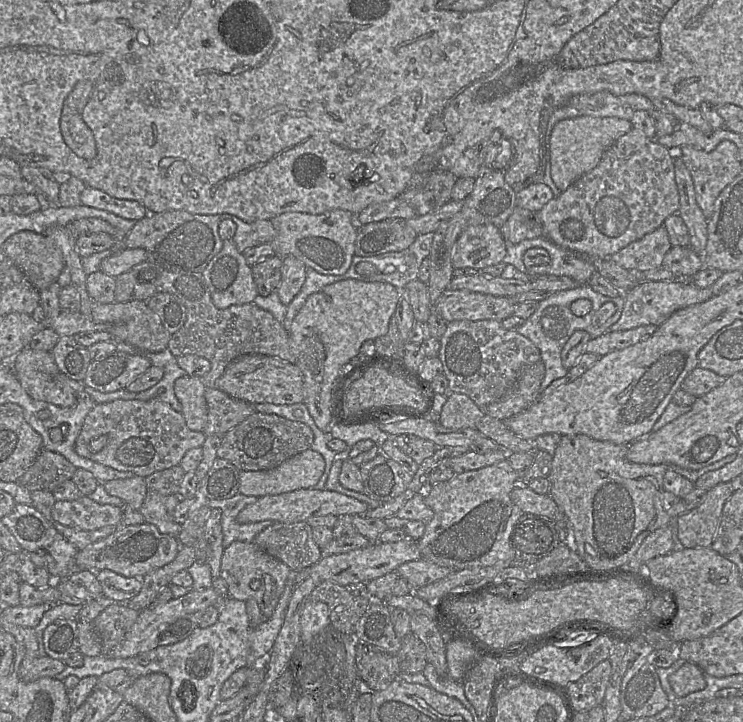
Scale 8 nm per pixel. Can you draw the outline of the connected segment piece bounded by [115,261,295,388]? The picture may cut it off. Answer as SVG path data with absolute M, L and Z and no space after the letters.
M143 261L115 277L115 280L116 302L147 301L162 292L172 294L182 301L186 309L186 321L171 335L167 348L175 357L192 354L210 361L210 371L201 378L205 387L217 388L217 380L227 365L243 355L262 354L295 364L295 355L290 348L289 335L283 323L253 302L232 305L225 309L217 308L202 272L174 272L149 261Z

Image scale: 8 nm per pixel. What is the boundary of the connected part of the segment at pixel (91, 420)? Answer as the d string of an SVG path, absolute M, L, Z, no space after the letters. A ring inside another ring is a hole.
M159 399L121 400L96 403L86 415L81 431L76 438L75 451L78 455L118 471L130 471L146 478L156 471L180 465L185 453L202 447L207 436L202 431L192 431L185 423L182 413ZM100 435L109 438L99 452L90 450L90 442Z

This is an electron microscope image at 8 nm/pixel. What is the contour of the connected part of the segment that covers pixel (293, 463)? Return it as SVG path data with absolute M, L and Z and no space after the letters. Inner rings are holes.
M311 448L269 470L240 471L239 492L258 498L312 488L325 469L323 456Z

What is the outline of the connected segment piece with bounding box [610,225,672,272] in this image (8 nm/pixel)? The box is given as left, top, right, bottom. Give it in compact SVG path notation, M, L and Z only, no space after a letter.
M661 225L611 255L610 260L627 270L644 272L662 267L664 257L671 247L668 231Z

